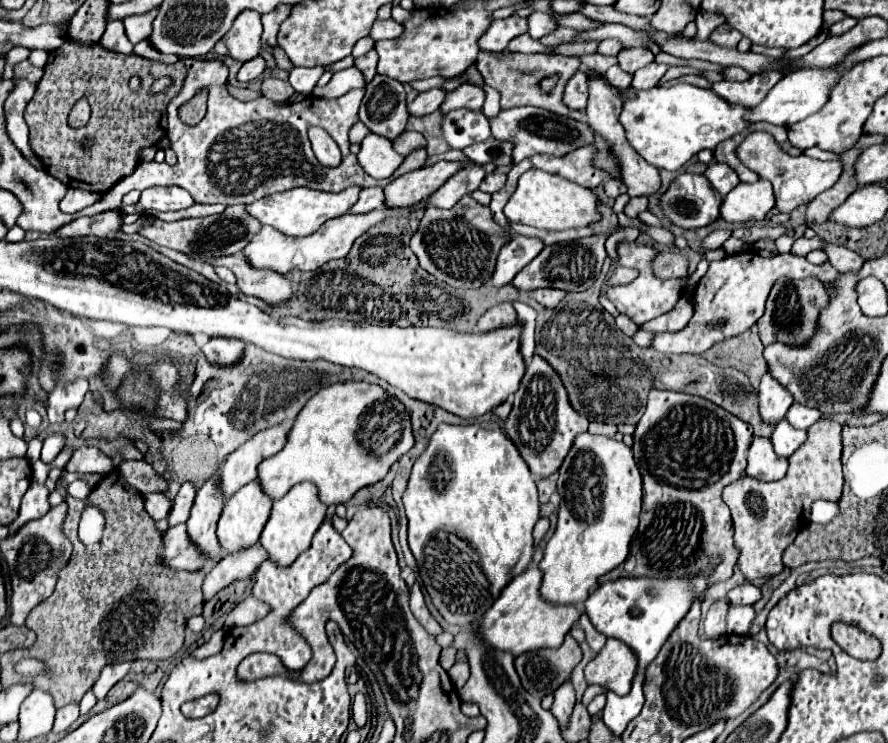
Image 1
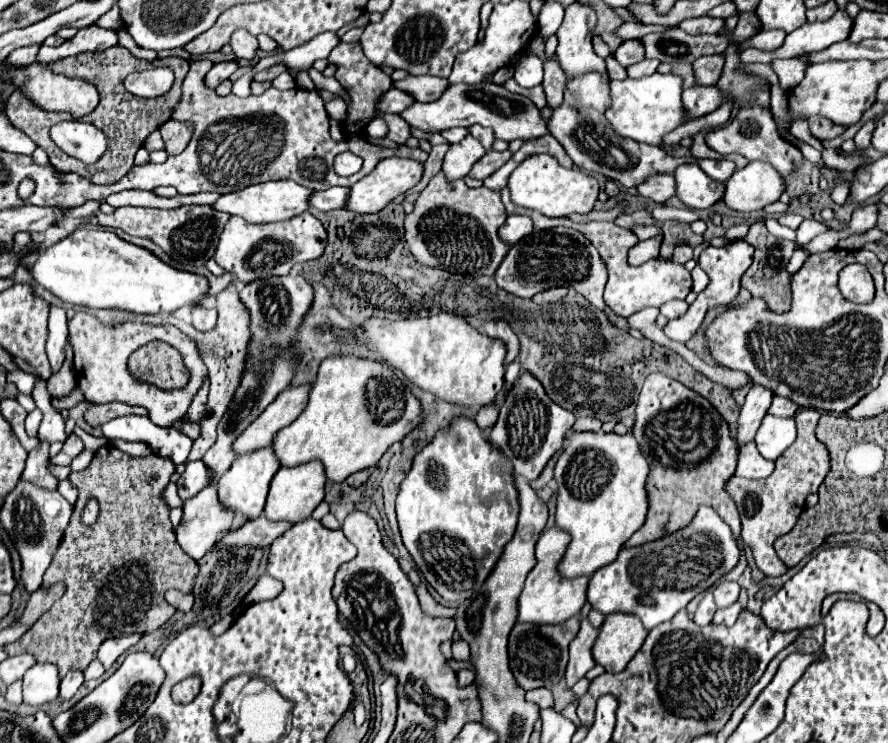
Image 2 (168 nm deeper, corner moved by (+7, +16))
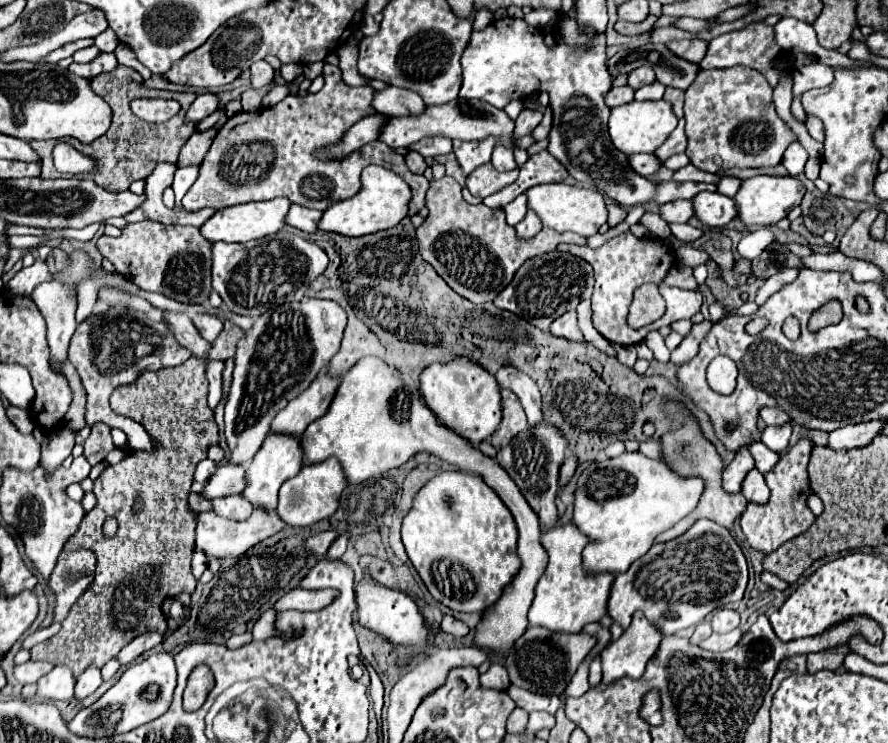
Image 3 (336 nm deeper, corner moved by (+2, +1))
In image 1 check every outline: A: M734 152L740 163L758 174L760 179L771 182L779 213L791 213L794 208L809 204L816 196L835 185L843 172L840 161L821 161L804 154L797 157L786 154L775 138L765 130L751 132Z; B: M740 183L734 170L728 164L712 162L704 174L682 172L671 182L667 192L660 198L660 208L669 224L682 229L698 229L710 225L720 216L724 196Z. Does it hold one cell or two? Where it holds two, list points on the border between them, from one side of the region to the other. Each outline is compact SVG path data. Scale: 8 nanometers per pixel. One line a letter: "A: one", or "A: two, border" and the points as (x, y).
A: one
B: two, border (704, 174), (704, 177), (711, 186), (723, 196)

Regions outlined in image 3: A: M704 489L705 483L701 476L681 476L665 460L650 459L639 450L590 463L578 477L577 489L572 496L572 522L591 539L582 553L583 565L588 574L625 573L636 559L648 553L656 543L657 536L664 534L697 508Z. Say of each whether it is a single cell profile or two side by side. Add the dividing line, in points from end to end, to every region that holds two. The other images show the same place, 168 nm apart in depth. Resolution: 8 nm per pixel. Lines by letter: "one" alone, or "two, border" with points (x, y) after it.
A: one

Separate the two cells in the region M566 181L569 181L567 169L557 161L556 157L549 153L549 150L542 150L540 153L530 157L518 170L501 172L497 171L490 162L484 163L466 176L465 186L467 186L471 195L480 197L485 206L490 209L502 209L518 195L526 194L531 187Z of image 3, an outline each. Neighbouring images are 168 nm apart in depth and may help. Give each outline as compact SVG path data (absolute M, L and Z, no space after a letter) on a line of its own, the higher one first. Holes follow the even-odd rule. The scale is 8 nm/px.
M542 150L533 155L518 170L516 181L501 191L485 197L482 203L490 209L502 209L518 195L526 194L531 187L569 181L569 172L549 153L549 150Z
M490 162L484 163L466 176L467 189L471 195L480 197L482 200L493 193L501 191L511 185L518 178L519 170L506 172L497 171Z

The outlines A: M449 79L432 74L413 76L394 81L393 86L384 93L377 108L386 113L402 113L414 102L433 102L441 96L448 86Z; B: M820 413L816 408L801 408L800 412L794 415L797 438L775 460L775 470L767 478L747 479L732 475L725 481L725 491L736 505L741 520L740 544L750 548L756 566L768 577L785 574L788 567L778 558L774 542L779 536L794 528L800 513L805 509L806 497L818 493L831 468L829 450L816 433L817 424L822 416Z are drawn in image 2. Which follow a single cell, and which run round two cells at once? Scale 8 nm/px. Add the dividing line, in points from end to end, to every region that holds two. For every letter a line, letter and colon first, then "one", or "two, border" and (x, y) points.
A: two, border (393, 86), (408, 91), (417, 101)
B: one

